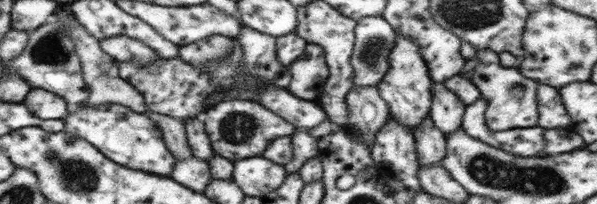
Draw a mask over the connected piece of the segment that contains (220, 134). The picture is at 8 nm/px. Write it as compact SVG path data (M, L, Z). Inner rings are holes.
M237 97L217 102L203 113L202 120L214 153L232 162L262 156L275 138L291 136L297 129L292 123L265 109L253 99L245 100Z

